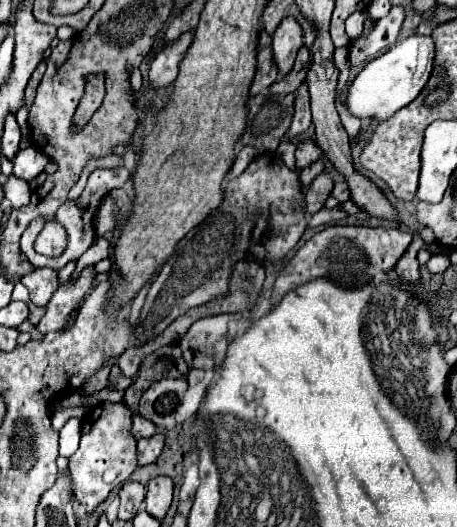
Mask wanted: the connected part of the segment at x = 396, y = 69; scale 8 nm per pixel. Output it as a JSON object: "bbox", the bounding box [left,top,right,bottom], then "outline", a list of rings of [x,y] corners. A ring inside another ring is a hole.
{"bbox":[345,35,433,123],"outline":[[[411,35],[405,41],[393,45],[387,53],[381,57],[369,61],[363,71],[349,83],[349,91],[345,97],[345,109],[349,115],[357,119],[377,119],[379,123],[383,119],[389,119],[395,111],[409,105],[425,87],[431,67],[433,67],[433,41],[429,37]]]}

